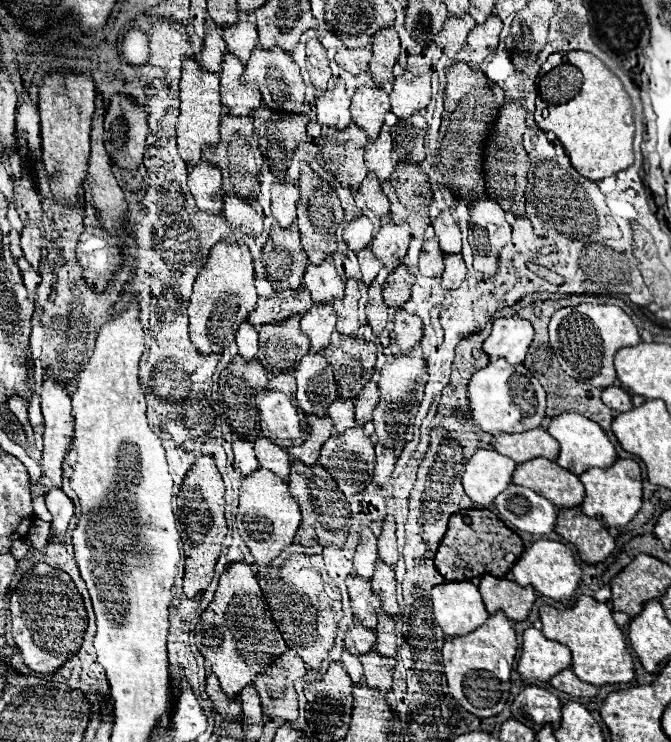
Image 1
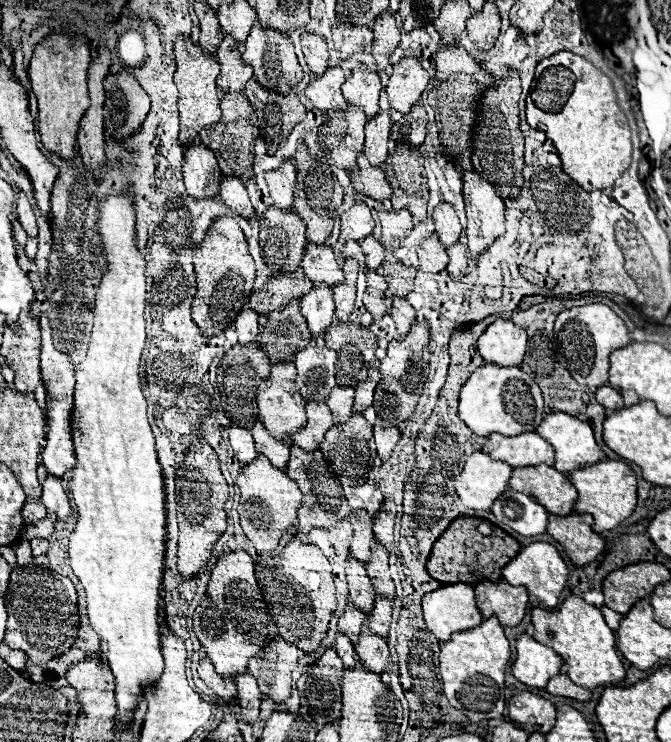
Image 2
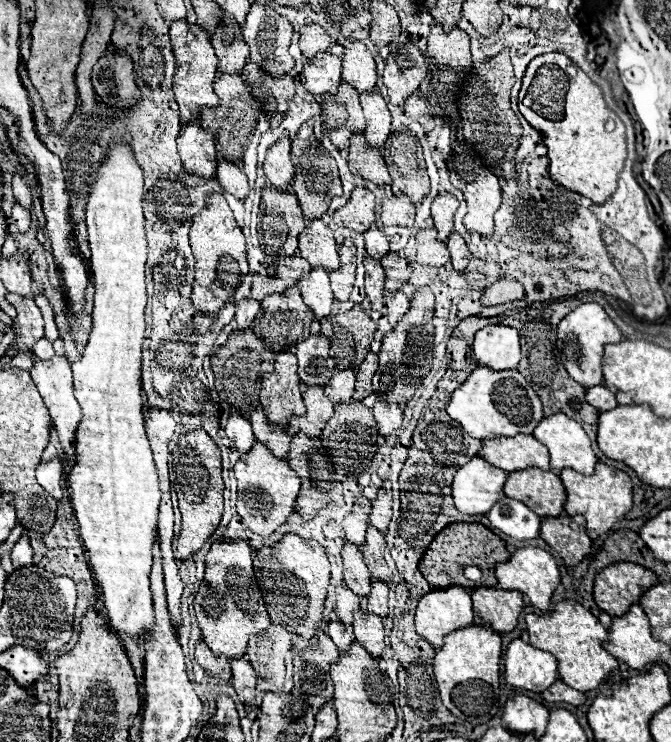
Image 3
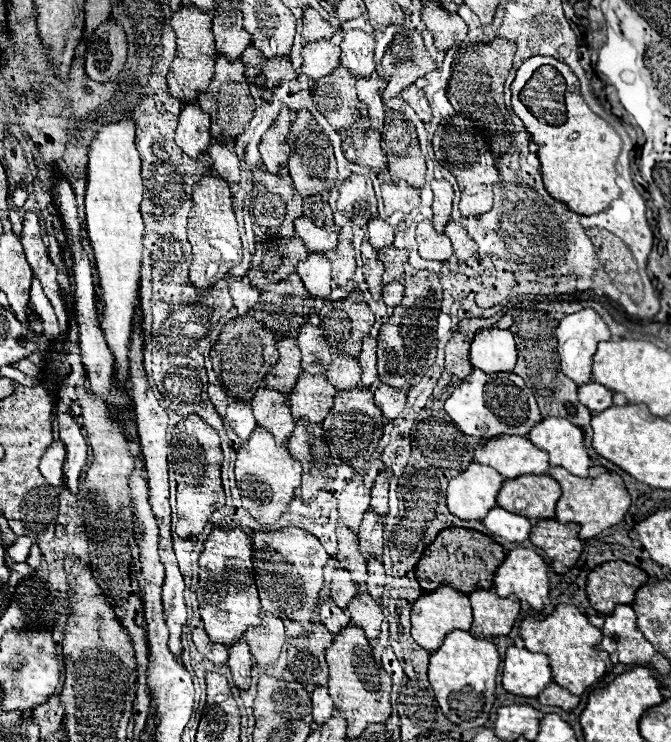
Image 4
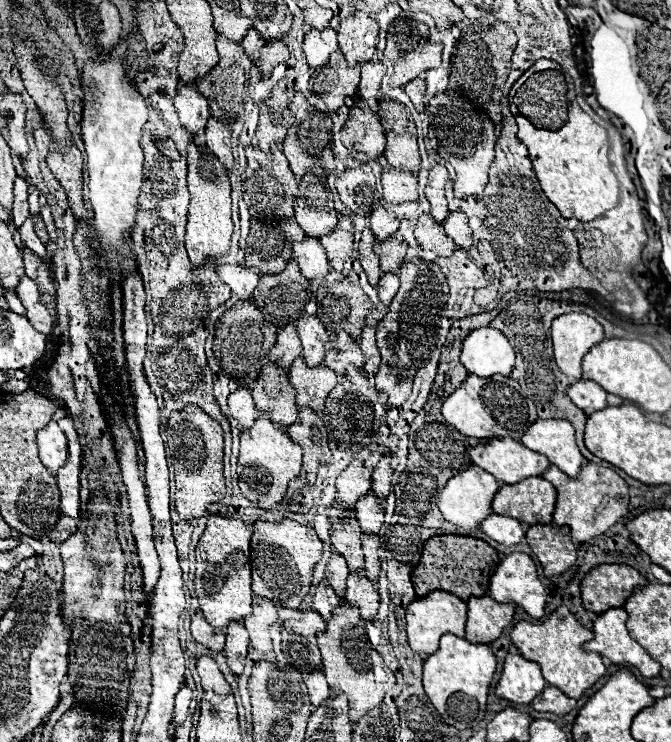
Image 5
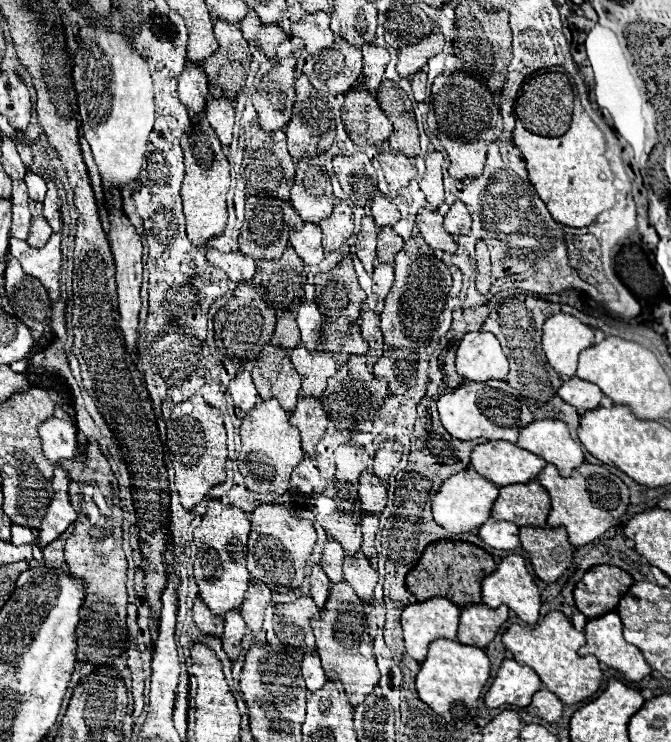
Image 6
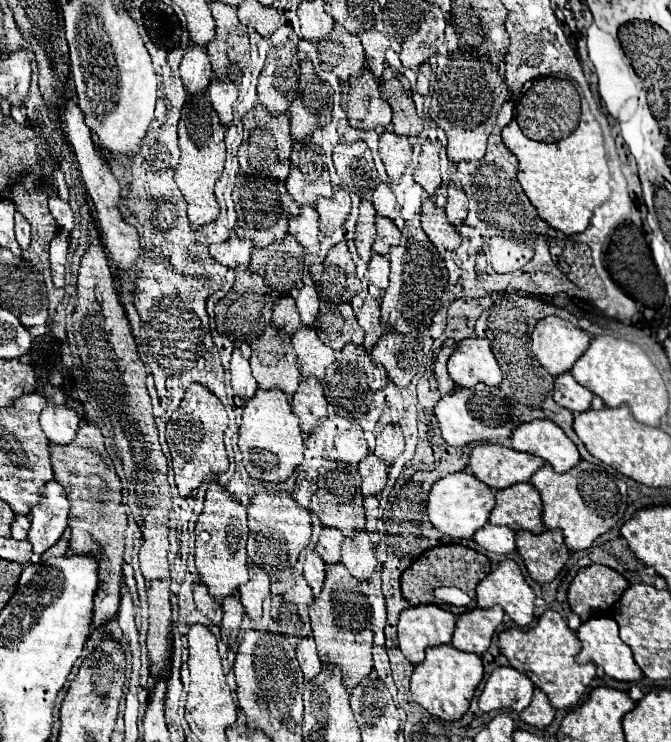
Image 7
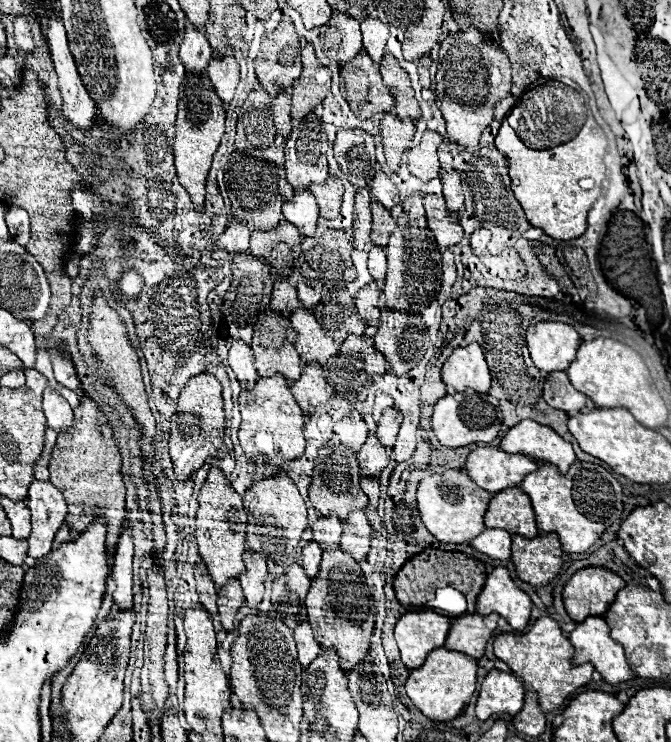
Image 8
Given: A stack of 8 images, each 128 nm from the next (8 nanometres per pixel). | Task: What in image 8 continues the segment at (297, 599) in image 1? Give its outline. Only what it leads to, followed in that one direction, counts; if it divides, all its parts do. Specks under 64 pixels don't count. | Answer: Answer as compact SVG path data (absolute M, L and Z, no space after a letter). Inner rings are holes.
M284 472L270 480L256 480L244 496L244 508L248 514L248 538L246 538L248 548L268 558L276 558L276 562L282 562L278 558L290 554L290 550L296 550L302 532L308 528L304 498ZM268 538L286 538L286 540L268 540Z

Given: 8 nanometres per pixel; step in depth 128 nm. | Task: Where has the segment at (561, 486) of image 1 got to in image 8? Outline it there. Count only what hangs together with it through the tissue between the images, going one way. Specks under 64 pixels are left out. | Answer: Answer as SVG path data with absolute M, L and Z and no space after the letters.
M520 486L507 488L492 496L484 516L486 528L502 528L510 534L538 536L534 510L528 494Z

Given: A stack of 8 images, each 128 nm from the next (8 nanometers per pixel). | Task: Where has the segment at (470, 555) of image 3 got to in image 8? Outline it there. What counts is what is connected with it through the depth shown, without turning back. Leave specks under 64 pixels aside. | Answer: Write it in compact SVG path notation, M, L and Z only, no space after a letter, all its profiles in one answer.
M426 548L424 552L416 554L412 560L408 560L402 570L394 578L394 592L398 602L406 610L424 610L428 608L428 602L434 598L434 590L442 586L452 586L460 590L468 600L468 610L464 614L474 614L476 596L480 594L482 586L486 582L486 564L464 554L464 552L446 552L438 548Z

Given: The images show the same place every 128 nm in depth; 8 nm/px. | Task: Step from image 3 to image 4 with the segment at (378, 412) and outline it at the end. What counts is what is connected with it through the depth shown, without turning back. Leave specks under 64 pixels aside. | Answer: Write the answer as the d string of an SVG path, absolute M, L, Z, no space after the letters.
M378 384L374 392L374 402L378 408L382 408L382 414L386 420L396 420L406 404L406 392L404 390L392 390L390 386Z

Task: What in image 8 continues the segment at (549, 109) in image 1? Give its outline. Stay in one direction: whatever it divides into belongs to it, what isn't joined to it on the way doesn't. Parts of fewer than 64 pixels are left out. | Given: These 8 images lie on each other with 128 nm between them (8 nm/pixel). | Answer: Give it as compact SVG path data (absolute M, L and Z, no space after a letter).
M504 120L494 144L510 160L512 190L528 222L536 228L542 228L556 240L572 240L582 236L586 230L586 214L598 200L600 184L606 176L604 156L608 142L604 132L598 126L586 130L580 128L572 140L554 148L536 150L526 146L514 128Z

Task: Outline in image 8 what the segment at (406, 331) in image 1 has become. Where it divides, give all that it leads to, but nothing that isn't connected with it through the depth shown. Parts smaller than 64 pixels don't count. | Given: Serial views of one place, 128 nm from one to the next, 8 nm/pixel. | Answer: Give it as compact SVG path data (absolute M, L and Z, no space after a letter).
M372 246L368 252L368 270L376 282L386 280L386 252L380 246Z

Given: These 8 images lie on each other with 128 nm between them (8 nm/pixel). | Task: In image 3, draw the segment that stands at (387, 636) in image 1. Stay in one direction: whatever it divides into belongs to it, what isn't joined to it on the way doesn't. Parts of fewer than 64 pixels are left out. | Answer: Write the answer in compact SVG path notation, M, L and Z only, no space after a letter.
M372 580L372 592L368 596L368 612L386 618L388 616L388 584Z

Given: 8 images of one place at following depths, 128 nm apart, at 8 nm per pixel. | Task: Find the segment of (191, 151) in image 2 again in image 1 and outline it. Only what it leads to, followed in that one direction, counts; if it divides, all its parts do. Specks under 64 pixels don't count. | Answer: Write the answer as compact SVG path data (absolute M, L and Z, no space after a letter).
M206 160L192 166L188 172L188 186L200 210L212 212L212 214L222 212L222 206L224 206L222 204L222 198L224 198L222 176L216 166L208 164Z

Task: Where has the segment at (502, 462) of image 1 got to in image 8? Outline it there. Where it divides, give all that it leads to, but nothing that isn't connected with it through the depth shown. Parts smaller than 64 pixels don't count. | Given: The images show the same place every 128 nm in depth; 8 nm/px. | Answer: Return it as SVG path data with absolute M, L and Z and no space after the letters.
M446 470L444 474L434 474L424 478L418 486L418 510L422 522L430 530L430 534L440 542L464 544L476 538L484 526L484 514L488 510L492 494L484 492L476 482L470 480L468 474L460 470Z

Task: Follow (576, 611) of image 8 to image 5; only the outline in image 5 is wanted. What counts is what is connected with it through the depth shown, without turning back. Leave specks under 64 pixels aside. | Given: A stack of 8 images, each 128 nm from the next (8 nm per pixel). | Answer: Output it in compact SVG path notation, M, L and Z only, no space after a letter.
M600 564L582 580L582 604L588 612L602 614L622 606L636 588L648 584L640 572L624 564Z

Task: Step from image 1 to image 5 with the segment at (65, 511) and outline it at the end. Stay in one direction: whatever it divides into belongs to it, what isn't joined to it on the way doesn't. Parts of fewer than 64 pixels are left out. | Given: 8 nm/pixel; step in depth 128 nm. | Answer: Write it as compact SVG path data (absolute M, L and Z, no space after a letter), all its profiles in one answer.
M50 422L48 428L42 428L38 432L38 450L40 450L42 464L48 468L48 472L52 476L56 476L60 466L64 466L66 460L68 460L66 436L58 428L56 422Z

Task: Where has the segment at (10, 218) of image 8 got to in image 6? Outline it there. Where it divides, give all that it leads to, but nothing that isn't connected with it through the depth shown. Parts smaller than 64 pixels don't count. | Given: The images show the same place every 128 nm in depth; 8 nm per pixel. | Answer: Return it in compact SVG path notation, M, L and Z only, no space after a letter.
M12 180L12 226L10 236L18 240L28 238L30 230L30 210L28 210L28 190L23 180Z

